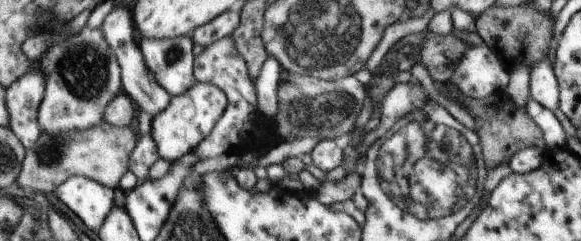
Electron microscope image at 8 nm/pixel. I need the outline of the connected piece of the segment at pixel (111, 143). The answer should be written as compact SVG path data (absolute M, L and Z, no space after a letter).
M107 120L86 131L72 131L52 136L44 132L36 146L28 150L21 175L16 183L21 188L29 186L42 194L55 193L68 179L84 175L101 182L104 186L120 188L121 180L130 166L130 154L135 151L138 143L138 136L130 126L113 126Z

